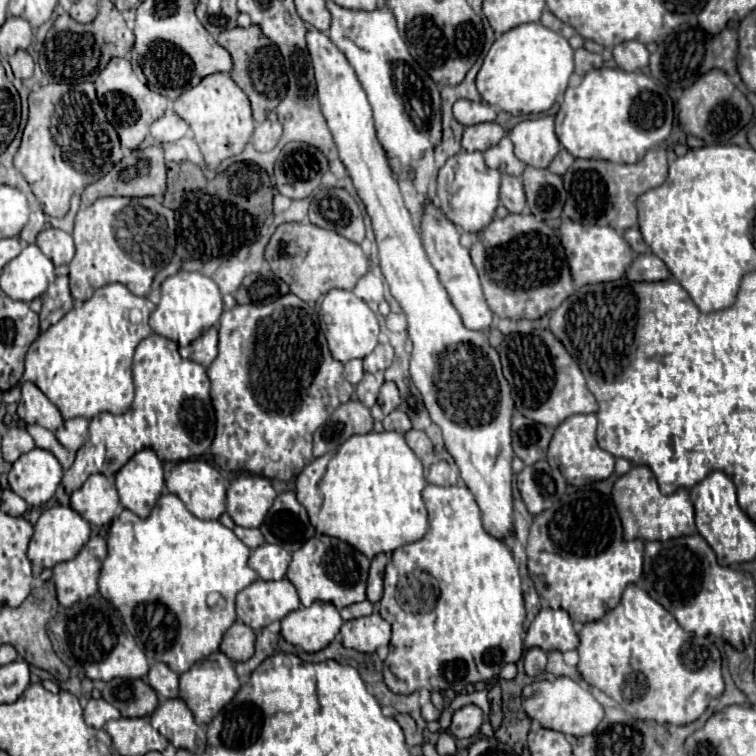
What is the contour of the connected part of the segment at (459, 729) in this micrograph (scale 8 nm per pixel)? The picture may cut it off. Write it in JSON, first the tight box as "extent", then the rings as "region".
{"extent":[448,704,484,738],"region":[[[476,704],[462,706],[460,710],[454,712],[448,732],[454,738],[470,738],[470,736],[474,736],[480,730],[482,720],[484,720],[484,714],[482,714],[482,710]]]}

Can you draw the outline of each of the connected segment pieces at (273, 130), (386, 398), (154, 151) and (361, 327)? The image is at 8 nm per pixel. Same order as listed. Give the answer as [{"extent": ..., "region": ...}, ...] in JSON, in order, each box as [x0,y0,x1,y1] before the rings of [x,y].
[{"extent":[252,120,282,152],"region":[[[264,120],[252,134],[252,144],[256,150],[266,152],[272,150],[282,136],[282,126],[278,120]]]},{"extent":[380,382,400,414],"region":[[[384,382],[382,384],[382,390],[380,390],[380,406],[384,410],[384,414],[390,414],[392,410],[396,410],[400,406],[400,392],[396,388],[394,382]]]},{"extent":[84,146,166,204],"region":[[[162,146],[138,148],[132,150],[122,164],[116,164],[102,180],[86,188],[84,204],[92,204],[100,196],[156,196],[160,198],[166,192],[166,164]]]},{"extent":[320,288,380,362],"region":[[[338,288],[330,290],[322,300],[320,316],[322,316],[322,322],[326,324],[326,340],[336,360],[348,362],[354,358],[364,358],[376,348],[378,334],[380,334],[378,318],[368,308],[368,304],[358,296],[354,296],[350,290],[338,290]]]}]

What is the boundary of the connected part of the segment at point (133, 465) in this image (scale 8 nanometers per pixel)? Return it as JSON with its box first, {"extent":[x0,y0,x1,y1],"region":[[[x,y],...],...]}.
{"extent":[116,448,164,518],"region":[[[150,448],[136,452],[132,460],[116,474],[116,490],[120,496],[120,504],[138,514],[140,518],[148,518],[156,500],[160,498],[164,488],[164,470],[156,452]]]}

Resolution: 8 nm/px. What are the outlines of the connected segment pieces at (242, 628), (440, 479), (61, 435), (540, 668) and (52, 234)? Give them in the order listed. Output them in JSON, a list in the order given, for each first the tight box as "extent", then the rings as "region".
[{"extent":[220,622,256,662],"region":[[[244,622],[232,624],[232,628],[224,634],[220,650],[234,662],[246,662],[254,654],[256,634]]]},{"extent":[428,460,456,486],"region":[[[440,460],[440,462],[432,464],[432,468],[428,472],[428,482],[436,484],[436,486],[452,486],[456,482],[456,474],[446,460]]]},{"extent":[54,418,90,452],"region":[[[70,418],[70,420],[64,420],[64,424],[54,432],[58,442],[70,450],[70,452],[76,452],[80,446],[84,446],[90,438],[88,434],[88,418]]]},{"extent":[524,648,546,676],"region":[[[530,648],[524,656],[524,670],[528,676],[542,676],[546,668],[546,652],[542,648]]]},{"extent":[38,228,74,266],"region":[[[58,228],[42,230],[38,234],[38,248],[54,262],[54,266],[70,264],[70,260],[74,258],[72,234]]]}]

